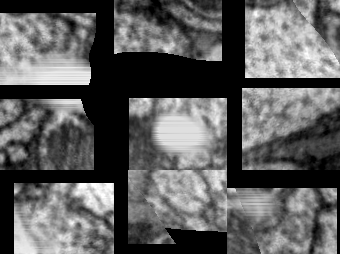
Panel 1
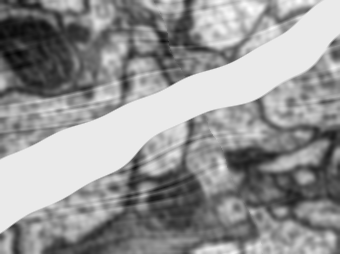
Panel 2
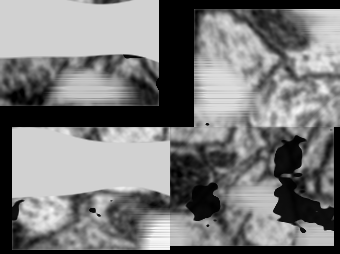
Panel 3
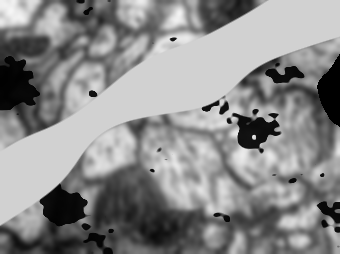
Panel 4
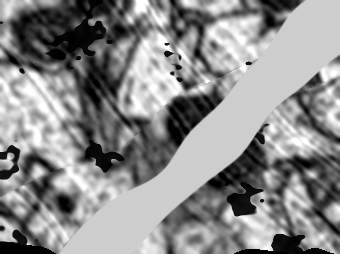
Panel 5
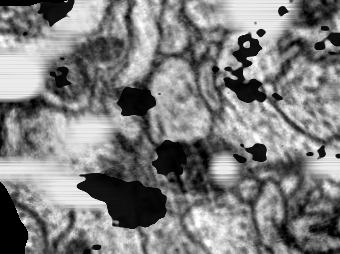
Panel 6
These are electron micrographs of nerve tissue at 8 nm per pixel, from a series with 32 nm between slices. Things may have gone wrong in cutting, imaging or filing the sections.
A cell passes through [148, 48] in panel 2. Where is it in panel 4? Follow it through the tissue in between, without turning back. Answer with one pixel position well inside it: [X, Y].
[103, 46]

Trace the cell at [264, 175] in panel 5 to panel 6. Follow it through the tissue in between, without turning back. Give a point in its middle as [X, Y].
[248, 188]

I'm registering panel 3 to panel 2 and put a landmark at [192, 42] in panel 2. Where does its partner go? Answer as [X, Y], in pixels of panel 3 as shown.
[328, 188]

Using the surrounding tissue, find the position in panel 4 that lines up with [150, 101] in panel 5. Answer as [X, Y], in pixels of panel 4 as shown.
[107, 153]

